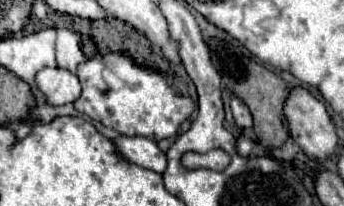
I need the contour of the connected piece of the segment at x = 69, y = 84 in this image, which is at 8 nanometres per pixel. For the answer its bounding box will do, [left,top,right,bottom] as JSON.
[37,69,81,105]

